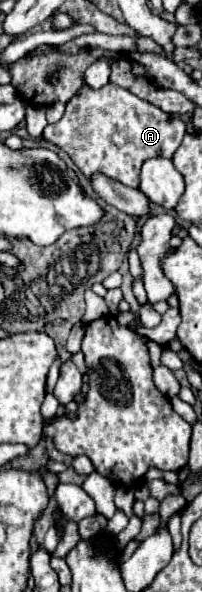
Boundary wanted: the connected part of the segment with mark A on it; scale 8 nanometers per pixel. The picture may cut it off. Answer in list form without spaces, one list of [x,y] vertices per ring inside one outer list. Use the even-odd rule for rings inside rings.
[[[108,83],[106,87],[102,87],[98,91],[90,91],[90,87],[84,85],[78,91],[78,95],[66,103],[64,117],[58,123],[48,125],[44,129],[42,137],[46,141],[50,141],[52,145],[60,147],[62,151],[66,151],[70,155],[70,159],[76,163],[76,167],[86,177],[90,177],[94,171],[98,171],[98,173],[104,173],[112,179],[118,179],[120,183],[124,183],[128,187],[138,187],[138,175],[140,175],[142,163],[146,159],[152,159],[152,157],[170,157],[172,159],[174,151],[182,143],[184,133],[186,133],[186,125],[182,119],[168,115],[164,111],[158,111],[158,107],[138,99],[130,91],[126,91],[122,87],[114,87],[112,83]]]

